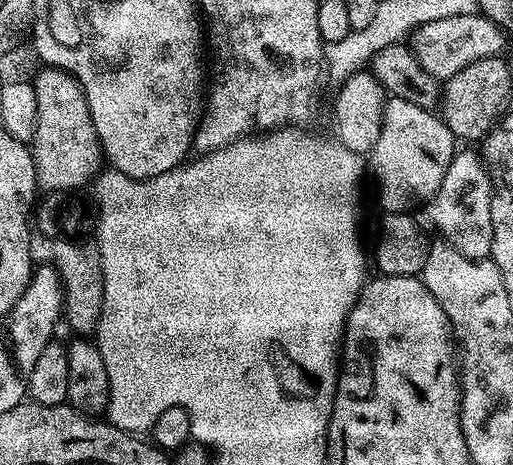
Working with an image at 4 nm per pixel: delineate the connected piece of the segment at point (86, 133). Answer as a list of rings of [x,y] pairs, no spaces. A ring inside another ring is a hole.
[[[46,67],[37,72],[33,78],[36,93],[36,133],[32,140],[32,154],[34,165],[38,169],[38,182],[47,192],[73,192],[73,187],[82,187],[91,182],[97,174],[98,162],[103,162],[102,145],[98,142],[98,134],[92,125],[92,117],[88,109],[88,101],[82,92],[82,86],[74,80],[74,76],[67,71],[60,71],[57,67]]]

